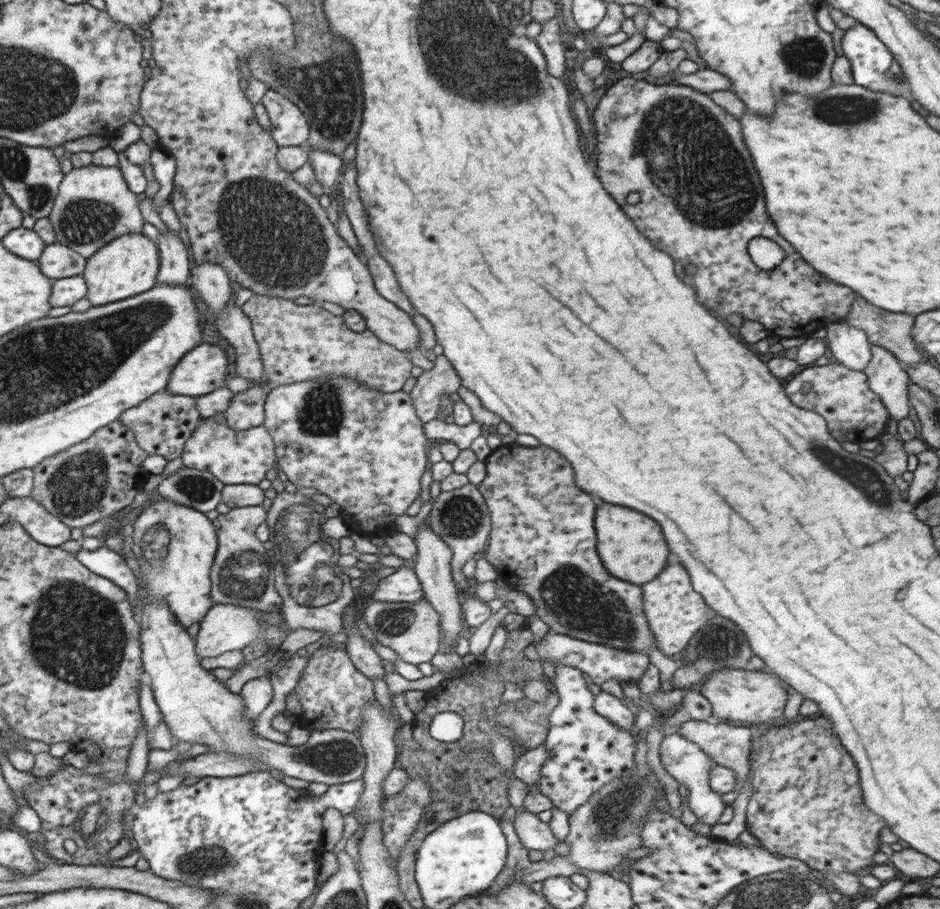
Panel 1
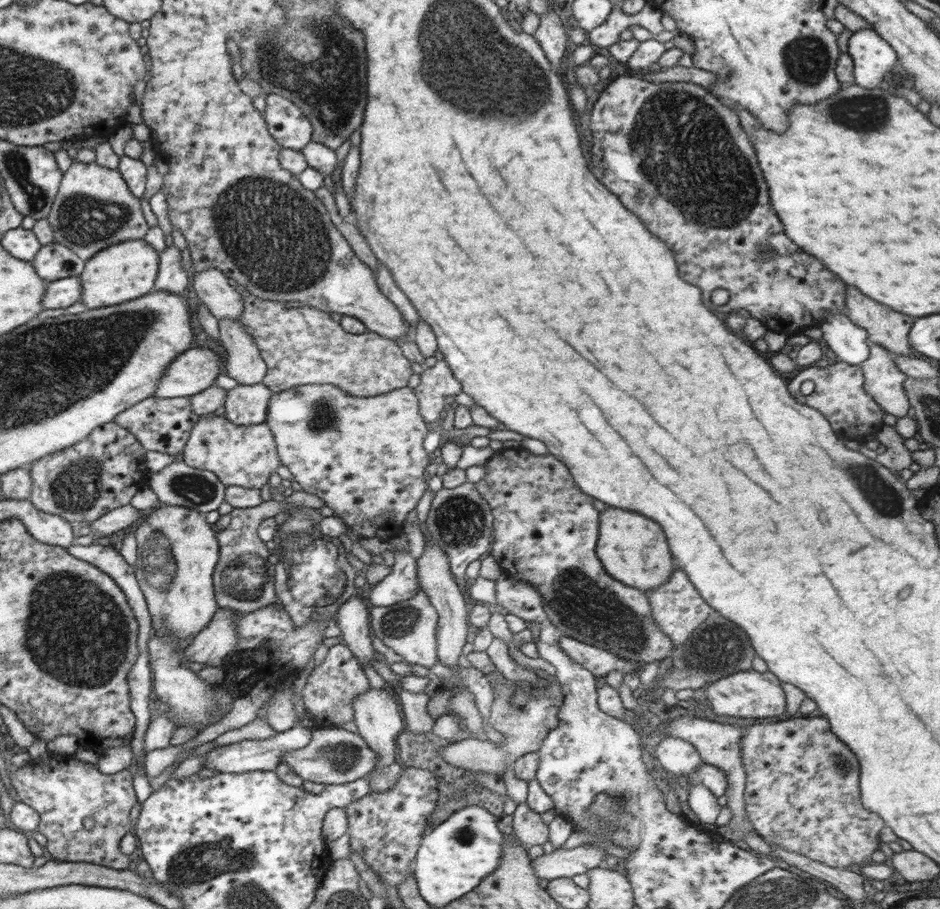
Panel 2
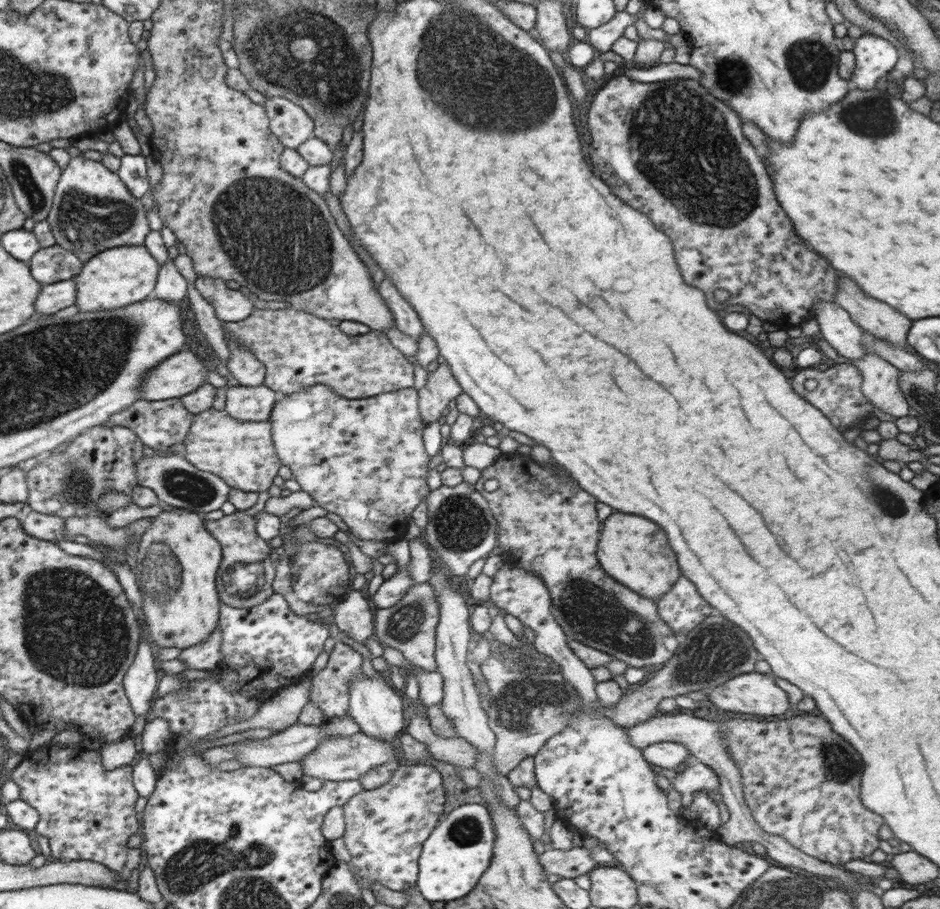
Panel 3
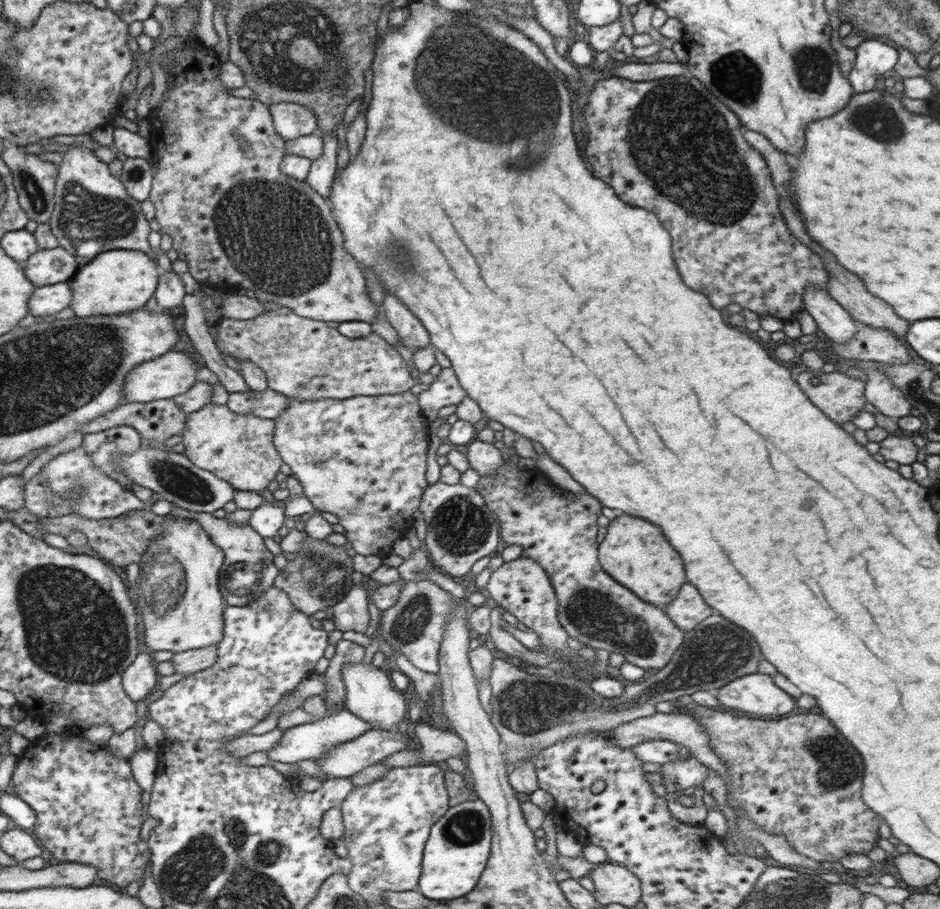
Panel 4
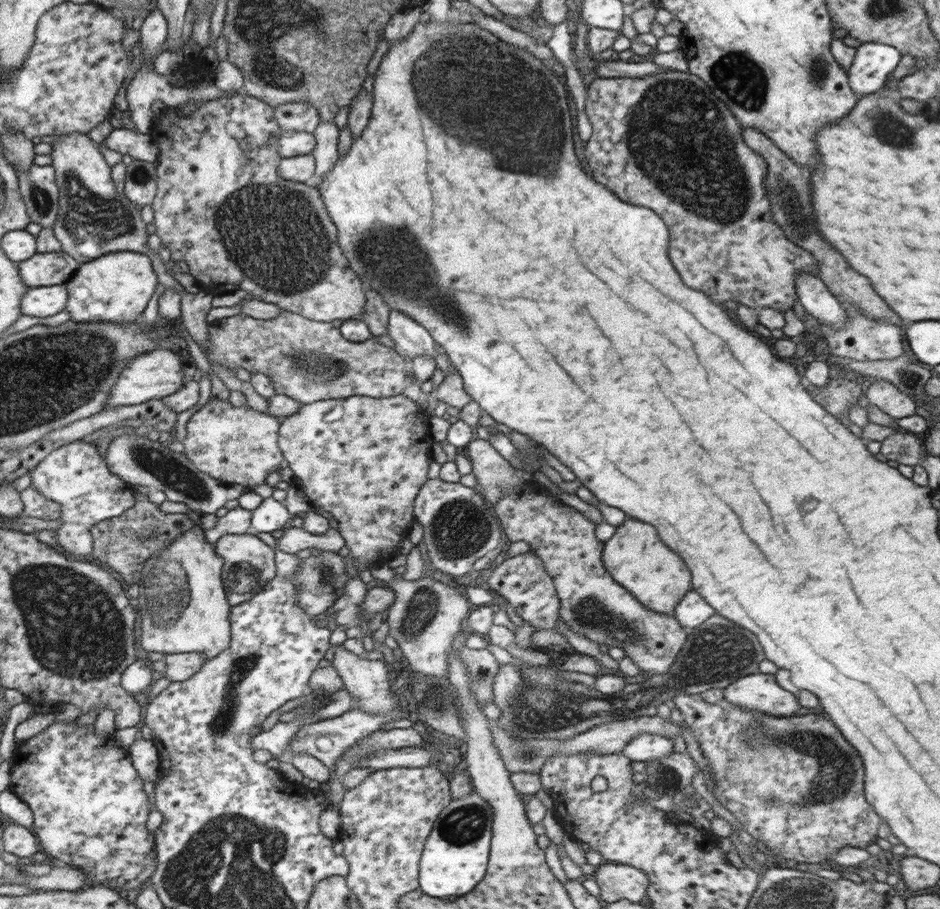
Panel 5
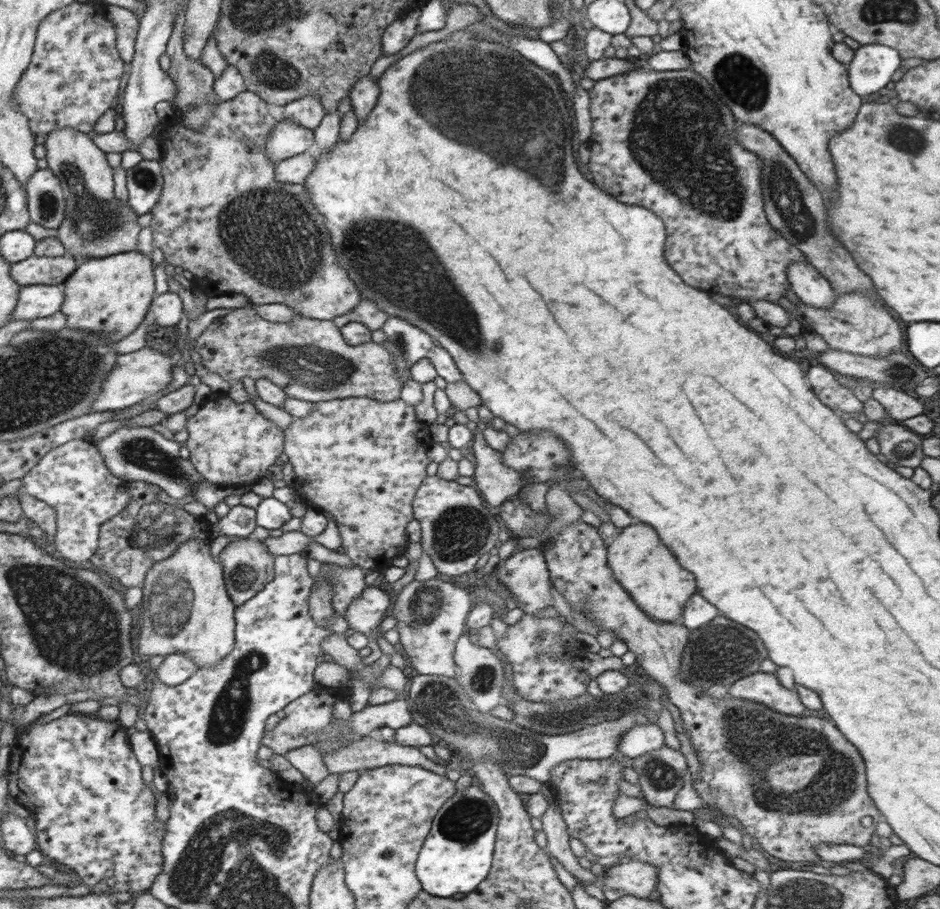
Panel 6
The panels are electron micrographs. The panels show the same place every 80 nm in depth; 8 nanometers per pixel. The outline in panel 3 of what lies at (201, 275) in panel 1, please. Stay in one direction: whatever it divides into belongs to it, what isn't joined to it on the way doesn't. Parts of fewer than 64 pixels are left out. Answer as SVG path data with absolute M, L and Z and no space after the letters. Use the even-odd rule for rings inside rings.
M198 278L195 287L212 304L222 322L238 322L253 313L254 306L248 294L220 278Z

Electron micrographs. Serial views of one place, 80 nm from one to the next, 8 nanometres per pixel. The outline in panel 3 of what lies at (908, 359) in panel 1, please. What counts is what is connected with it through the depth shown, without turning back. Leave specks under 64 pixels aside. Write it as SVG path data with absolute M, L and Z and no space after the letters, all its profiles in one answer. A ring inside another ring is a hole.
M838 278L835 302L849 312L851 319L865 332L873 334L892 346L906 346L907 336L913 323L894 307L866 296L854 280Z

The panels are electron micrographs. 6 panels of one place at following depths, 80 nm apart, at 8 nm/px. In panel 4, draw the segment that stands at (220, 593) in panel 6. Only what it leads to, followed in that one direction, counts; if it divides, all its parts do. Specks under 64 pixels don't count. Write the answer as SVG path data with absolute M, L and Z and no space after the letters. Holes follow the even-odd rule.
M171 514L163 517L163 531L149 544L148 553L142 557L142 562L139 562L139 572L141 581L141 607L145 608L146 613L143 616L145 645L153 651L170 651L174 654L182 653L188 650L196 650L208 648L208 646L220 646L224 638L224 610L226 608L226 600L224 594L226 591L220 589L218 585L218 572L222 569L224 562L223 550L220 550L208 533L198 524L196 519L187 519L186 517L171 517Z

